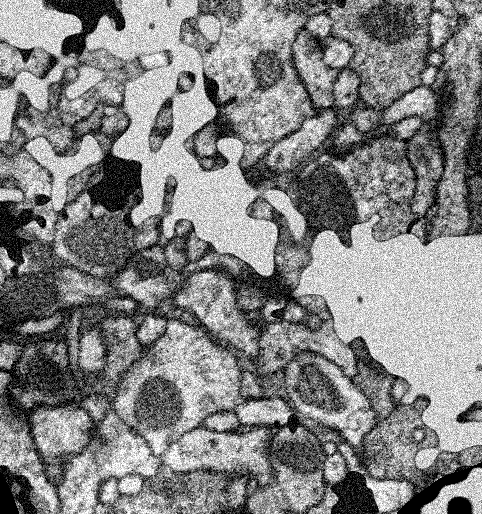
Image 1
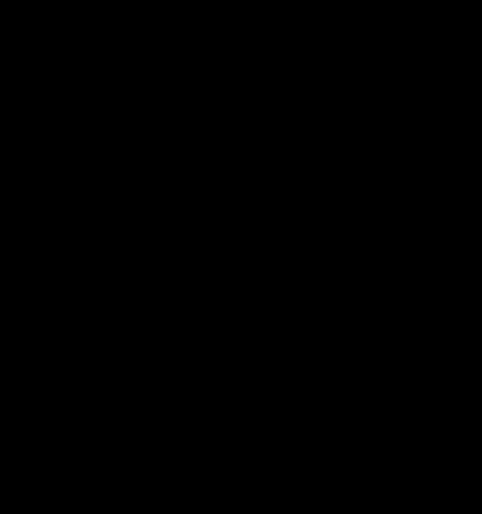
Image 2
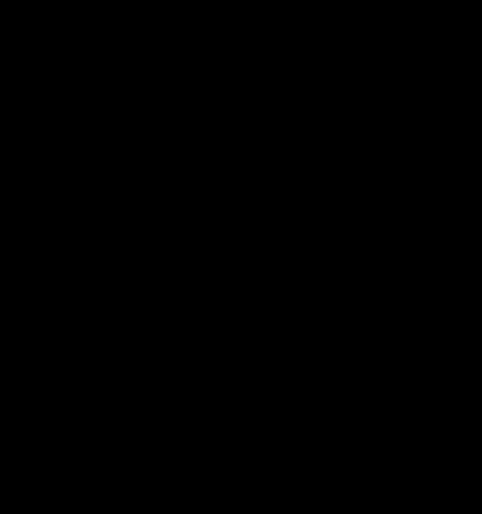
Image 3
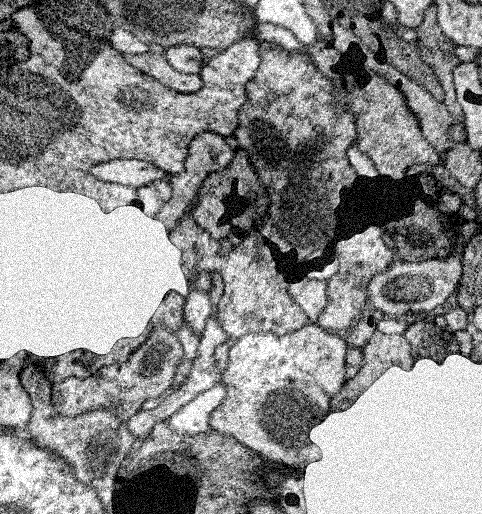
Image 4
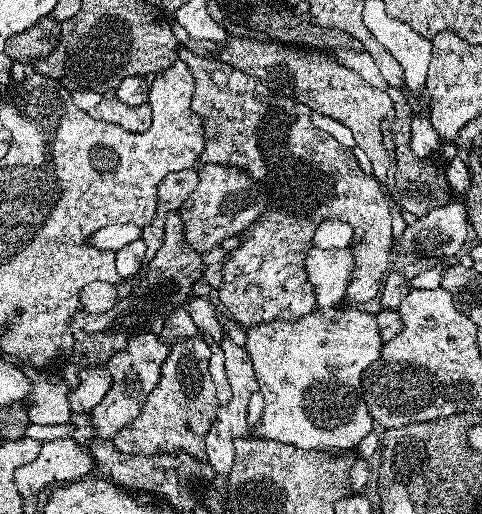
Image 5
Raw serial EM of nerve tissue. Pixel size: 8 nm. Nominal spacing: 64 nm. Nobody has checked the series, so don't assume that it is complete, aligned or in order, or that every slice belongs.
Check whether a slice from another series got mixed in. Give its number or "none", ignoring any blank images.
none

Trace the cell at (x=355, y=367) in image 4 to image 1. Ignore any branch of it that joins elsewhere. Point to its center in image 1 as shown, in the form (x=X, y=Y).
(x=222, y=421)

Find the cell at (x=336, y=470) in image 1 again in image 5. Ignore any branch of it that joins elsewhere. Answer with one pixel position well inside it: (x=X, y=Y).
(x=481, y=254)

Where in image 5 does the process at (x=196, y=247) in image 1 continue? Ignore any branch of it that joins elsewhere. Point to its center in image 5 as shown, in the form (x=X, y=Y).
(x=202, y=310)

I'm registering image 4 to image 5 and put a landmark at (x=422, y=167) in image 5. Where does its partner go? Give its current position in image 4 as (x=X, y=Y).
(x=437, y=219)

